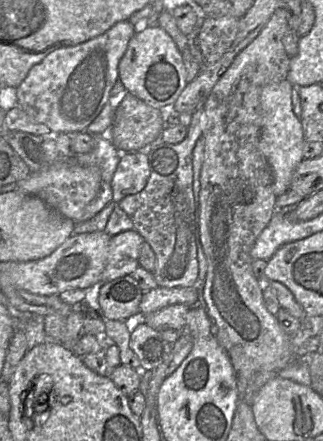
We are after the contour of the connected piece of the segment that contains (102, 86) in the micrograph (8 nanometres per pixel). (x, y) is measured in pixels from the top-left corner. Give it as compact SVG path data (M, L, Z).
M123 20L85 42L63 46L51 51L29 70L25 79L16 87L18 106L36 122L46 124L52 134L85 131L109 100L110 91L119 78L119 61L134 34L134 25L129 20Z

